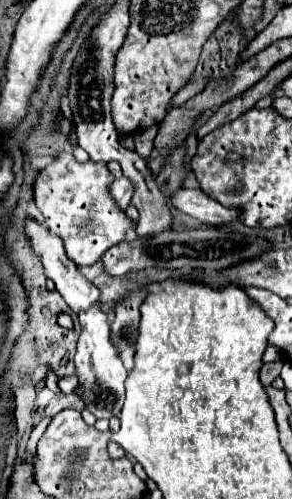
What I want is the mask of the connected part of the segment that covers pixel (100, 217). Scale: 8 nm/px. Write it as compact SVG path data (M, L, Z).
M58 154L34 182L34 202L44 216L44 222L50 232L62 238L66 256L76 266L90 266L98 262L108 248L122 242L126 232L134 228L134 222L126 216L114 198L110 196L110 184L114 176L108 166L102 162L88 160L80 164L72 154Z

